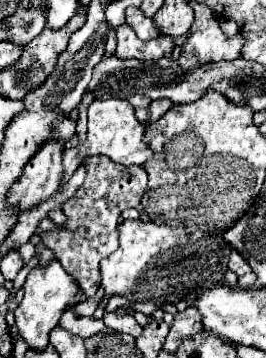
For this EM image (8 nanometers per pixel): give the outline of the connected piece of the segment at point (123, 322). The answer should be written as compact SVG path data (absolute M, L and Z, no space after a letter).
M105 311L103 315L103 321L105 321L105 327L109 329L115 329L119 333L129 333L133 337L139 337L141 335L141 325L135 321L133 315L125 313L123 317L117 317L117 311Z

